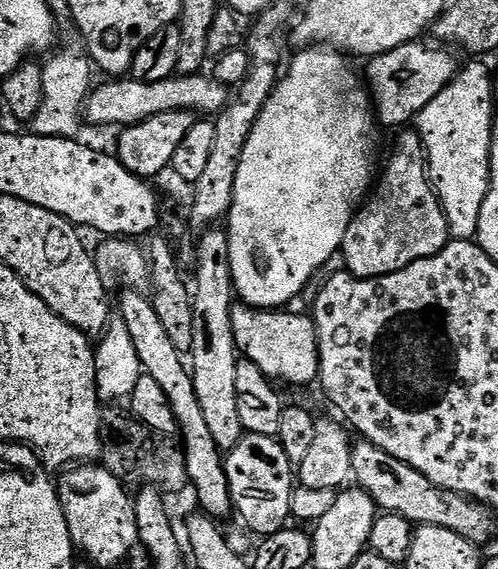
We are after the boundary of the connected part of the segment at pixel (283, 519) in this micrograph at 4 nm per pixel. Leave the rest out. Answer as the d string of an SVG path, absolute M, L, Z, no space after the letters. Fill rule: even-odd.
M246 433L241 442L233 450L228 451L225 458L225 471L229 481L229 491L233 500L233 509L246 522L254 535L268 536L286 529L293 513L293 492L295 489L295 465L288 458L284 445L277 438L268 438L258 434Z

